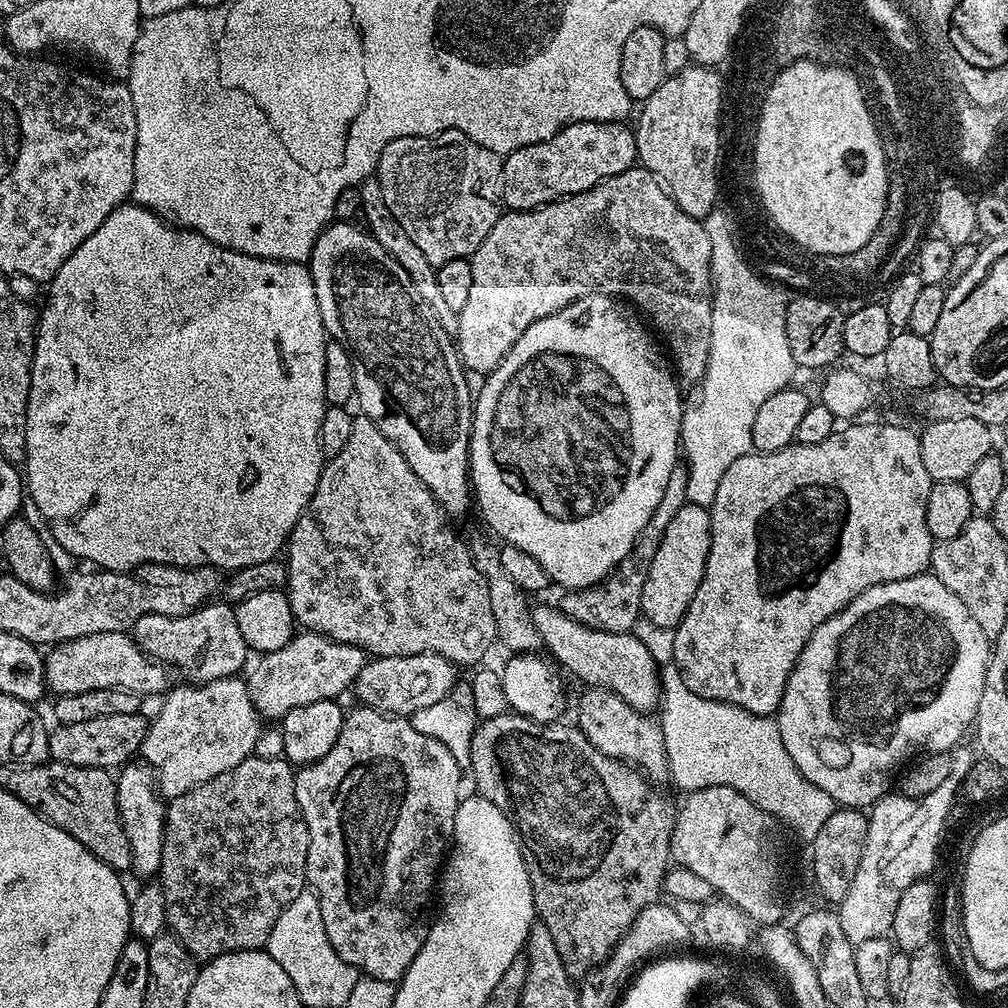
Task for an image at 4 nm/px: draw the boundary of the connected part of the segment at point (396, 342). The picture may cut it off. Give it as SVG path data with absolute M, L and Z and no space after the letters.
M333 222L321 232L318 242L314 242L314 250L310 257L310 271L314 282L314 294L318 294L318 310L322 314L324 331L331 339L344 345L352 356L354 382L356 383L354 400L357 405L360 403L359 411L363 415L369 416L374 422L374 426L378 426L378 430L382 430L382 434L386 434L386 438L390 438L390 442L394 442L394 446L398 446L402 458L406 458L406 462L410 462L410 470L414 470L414 474L418 474L418 478L422 478L422 482L428 487L430 494L434 494L434 498L445 513L449 517L455 518L467 510L468 504L470 508L470 449L472 446L474 392L473 389L472 392L468 389L467 378L469 379L469 377L466 375L464 365L460 362L460 354L453 337L448 336L446 330L442 330L440 319L436 317L434 310L430 310L430 306L426 306L422 294L418 294L414 282L410 282L410 274L406 274L406 270L402 270L402 266L398 266L398 262L394 262L394 258L390 254L386 254L386 250L382 250L382 246L378 246L378 242L372 237L371 232L363 227L355 228L356 226L352 222Z

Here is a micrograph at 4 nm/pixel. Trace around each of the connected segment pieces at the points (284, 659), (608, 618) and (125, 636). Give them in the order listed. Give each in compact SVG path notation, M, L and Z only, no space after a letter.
M300 630L290 642L286 642L286 646L282 646L282 650L265 652L257 660L260 661L257 662L256 669L246 676L248 693L256 711L265 721L279 722L297 706L310 706L310 702L336 700L347 688L349 691L355 685L358 674L364 669L366 654L361 648L356 648L352 644L343 644L317 632Z
M677 464L671 471L669 481L666 482L662 502L658 502L654 514L650 514L650 522L642 526L626 558L618 562L616 569L605 580L600 580L588 588L573 588L566 592L559 607L570 618L574 618L574 622L603 632L632 632L635 624L641 623L642 586L646 586L646 574L650 574L650 565L654 563L654 553L658 551L658 546L662 546L662 534L666 534L666 526L670 526L674 514L678 514L678 510L682 510L682 506L688 503L687 482L689 482L687 467Z
M128 632L90 634L49 647L44 656L44 683L53 697L82 694L82 690L130 690L135 696L159 697L167 693L169 669L146 655Z

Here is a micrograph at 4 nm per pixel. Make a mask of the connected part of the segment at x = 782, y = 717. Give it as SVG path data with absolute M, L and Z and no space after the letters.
M921 574L898 582L886 582L873 588L867 588L865 592L858 594L858 598L850 601L841 612L834 614L826 622L822 622L822 626L818 626L814 630L814 634L810 634L794 670L786 682L780 709L774 713L778 734L782 734L782 742L786 745L790 758L794 758L794 766L798 766L801 774L810 782L814 782L814 786L818 786L818 790L826 790L826 794L830 794L830 798L834 798L837 805L861 810L871 809L872 805L889 791L888 772L894 771L893 773L895 773L909 757L921 750L925 753L952 750L952 747L963 738L964 731L967 728L969 731L973 727L978 702L982 698L982 686L986 682L989 655L990 637L982 634L982 626L978 626L974 614L970 614L970 610L966 610L962 598L958 598L958 594L946 590L946 586L942 586L938 577Z

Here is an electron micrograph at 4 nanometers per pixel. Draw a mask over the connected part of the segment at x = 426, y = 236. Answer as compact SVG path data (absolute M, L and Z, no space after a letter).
M451 128L445 132L440 132L436 136L411 136L410 138L398 138L394 142L390 142L390 146L386 146L386 150L382 150L375 175L379 179L380 189L386 198L386 206L390 206L390 211L394 213L394 218L398 218L402 230L406 230L406 234L410 234L410 239L418 245L418 250L422 250L422 254L426 254L426 258L431 264L439 266L446 262L469 259L476 253L478 246L482 246L482 238L486 238L486 234L490 234L490 230L494 230L494 222L498 222L498 218L502 215L503 169L504 161L498 153L486 150L486 146L478 146L478 142L466 138L466 134L462 134L458 129Z

